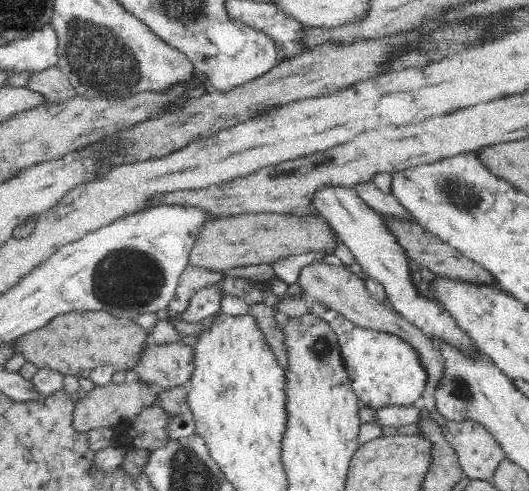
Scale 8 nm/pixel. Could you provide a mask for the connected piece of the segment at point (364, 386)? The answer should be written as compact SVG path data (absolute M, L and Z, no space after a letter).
M321 304L315 305L313 311L324 316L336 328L344 364L348 368L353 389L362 404L372 409L413 406L417 399L430 397L431 375L422 362L420 352L410 342L388 332L360 327L336 310L323 307Z

